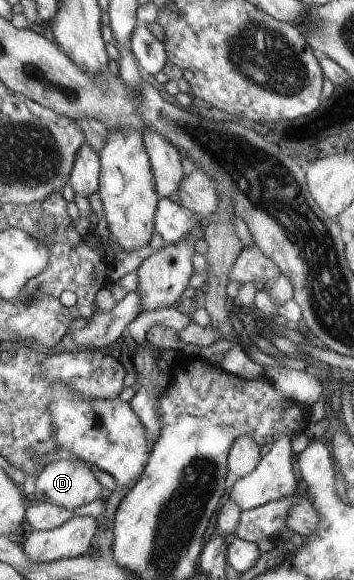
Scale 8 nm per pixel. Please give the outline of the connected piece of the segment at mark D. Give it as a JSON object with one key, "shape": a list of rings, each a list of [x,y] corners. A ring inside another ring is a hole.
{"shape":[[[60,459],[48,464],[36,479],[33,498],[63,506],[73,512],[75,508],[90,504],[98,498],[104,499],[104,490],[92,465],[78,460]]]}

